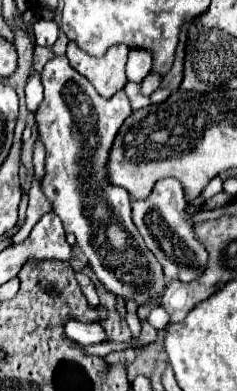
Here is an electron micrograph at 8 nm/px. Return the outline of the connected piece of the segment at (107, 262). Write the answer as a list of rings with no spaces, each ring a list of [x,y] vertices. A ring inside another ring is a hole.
[[[56,56],[44,66],[42,84],[44,84],[44,100],[42,100],[42,104],[36,112],[36,124],[38,124],[38,130],[40,130],[40,138],[46,146],[46,176],[42,180],[42,190],[44,190],[46,198],[50,200],[50,204],[54,206],[54,214],[62,220],[64,230],[72,232],[76,236],[78,248],[88,258],[90,268],[94,270],[96,278],[106,288],[106,292],[110,292],[114,296],[120,296],[124,300],[132,298],[132,300],[136,300],[138,306],[144,306],[144,304],[150,304],[150,302],[154,306],[162,306],[166,278],[164,278],[164,272],[160,268],[160,262],[146,248],[140,232],[136,230],[136,226],[130,218],[132,208],[130,208],[128,192],[124,188],[110,186],[108,178],[106,178],[106,160],[108,160],[110,146],[114,142],[116,132],[122,126],[122,120],[126,120],[132,112],[128,96],[124,92],[118,92],[110,100],[100,98],[96,94],[96,90],[92,88],[92,84],[84,76],[80,76],[76,70],[72,70],[66,56]],[[90,196],[94,196],[96,202],[104,202],[108,206],[108,210],[112,212],[112,218],[108,222],[102,220],[100,216],[96,216],[98,214],[96,204],[92,202]],[[120,238],[130,240],[130,246],[126,250],[118,248]]]

